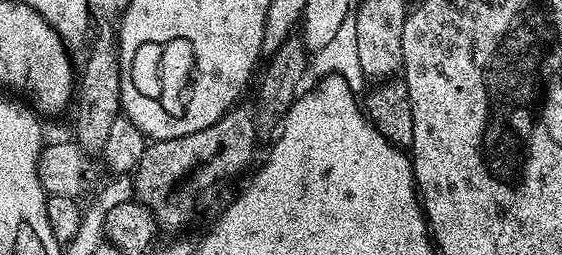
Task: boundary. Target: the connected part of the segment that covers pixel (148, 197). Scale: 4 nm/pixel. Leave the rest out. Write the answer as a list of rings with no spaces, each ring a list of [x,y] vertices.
[[[229,107],[217,123],[209,122],[198,133],[149,142],[134,172],[134,199],[150,209],[157,228],[172,231],[168,233],[183,232],[180,230],[195,217],[204,191],[210,190],[223,175],[238,174],[251,161],[256,151],[258,124],[255,110],[248,107]]]

